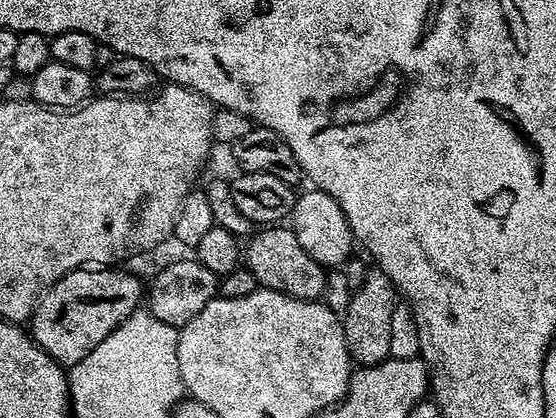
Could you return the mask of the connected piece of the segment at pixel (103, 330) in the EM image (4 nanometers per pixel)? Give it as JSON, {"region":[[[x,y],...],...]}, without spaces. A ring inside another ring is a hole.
{"region":[[[81,269],[66,273],[41,295],[32,309],[30,334],[53,361],[71,369],[94,345],[102,345],[108,334],[142,303],[142,283],[136,275],[120,269]]]}

